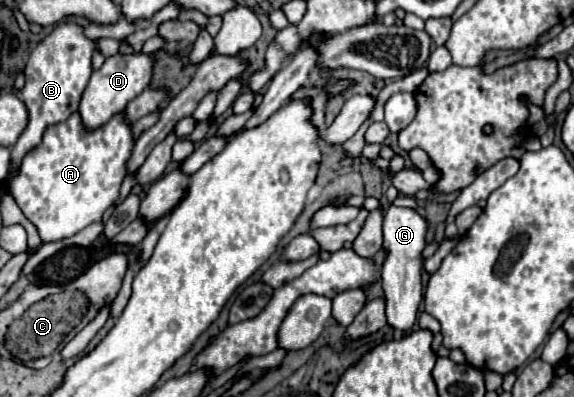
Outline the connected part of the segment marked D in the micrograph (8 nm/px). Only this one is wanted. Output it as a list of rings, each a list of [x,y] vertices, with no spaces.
[[[115,54],[115,56],[107,58],[105,64],[93,72],[93,76],[81,96],[79,114],[81,114],[83,128],[91,132],[91,130],[107,124],[117,112],[123,112],[125,106],[149,86],[151,68],[153,68],[153,60],[151,60],[151,56],[145,56],[145,54],[137,54],[137,56]]]

